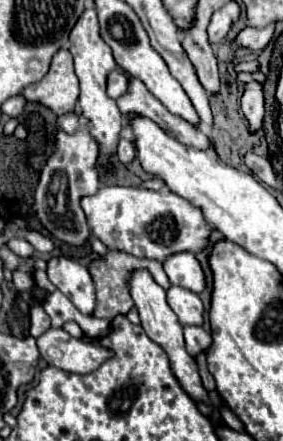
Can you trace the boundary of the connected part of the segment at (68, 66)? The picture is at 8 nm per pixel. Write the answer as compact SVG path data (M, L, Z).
M59 49L51 59L47 75L39 83L27 85L21 95L27 101L49 107L55 115L65 115L73 111L79 97L79 79L73 71L71 53L67 49Z

